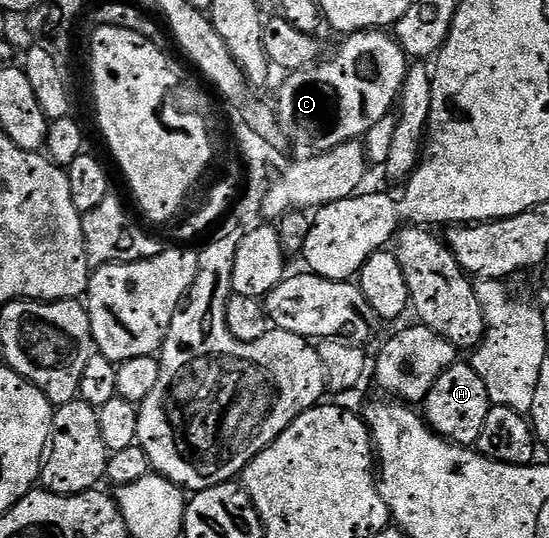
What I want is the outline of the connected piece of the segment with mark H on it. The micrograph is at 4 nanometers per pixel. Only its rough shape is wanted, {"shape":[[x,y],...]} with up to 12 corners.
{"shape":[[470,363],[428,391],[427,425],[445,441],[477,446],[491,402]]}

